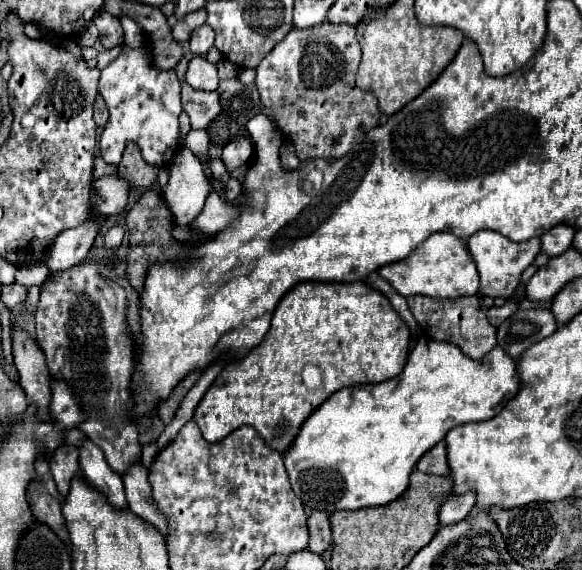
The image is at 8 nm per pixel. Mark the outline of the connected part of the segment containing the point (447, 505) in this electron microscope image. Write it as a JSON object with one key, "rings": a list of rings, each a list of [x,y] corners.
{"rings":[[[465,493],[461,497],[447,499],[439,509],[439,525],[447,527],[465,519],[475,505],[475,493]]]}

